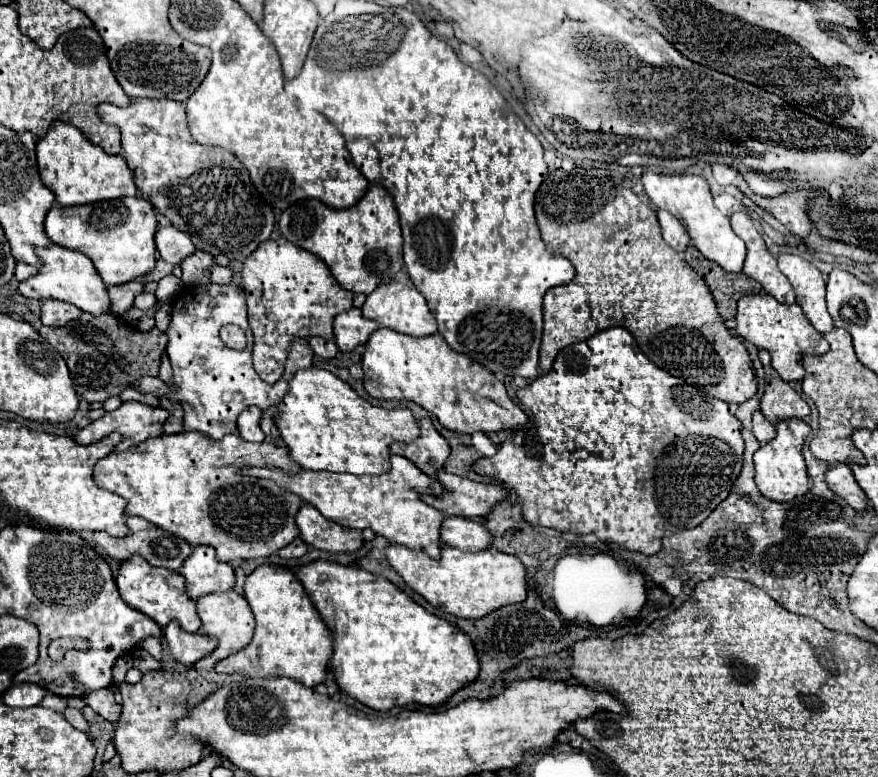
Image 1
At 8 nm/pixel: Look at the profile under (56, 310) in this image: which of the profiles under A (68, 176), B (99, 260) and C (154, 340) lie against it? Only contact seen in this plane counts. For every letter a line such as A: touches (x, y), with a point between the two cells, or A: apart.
A: apart
B: apart
C: touches (62, 326)

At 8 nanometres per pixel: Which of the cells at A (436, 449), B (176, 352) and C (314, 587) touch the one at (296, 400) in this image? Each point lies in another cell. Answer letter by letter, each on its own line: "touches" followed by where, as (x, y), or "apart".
A: touches (406, 442)
B: touches (290, 380)
C: apart

